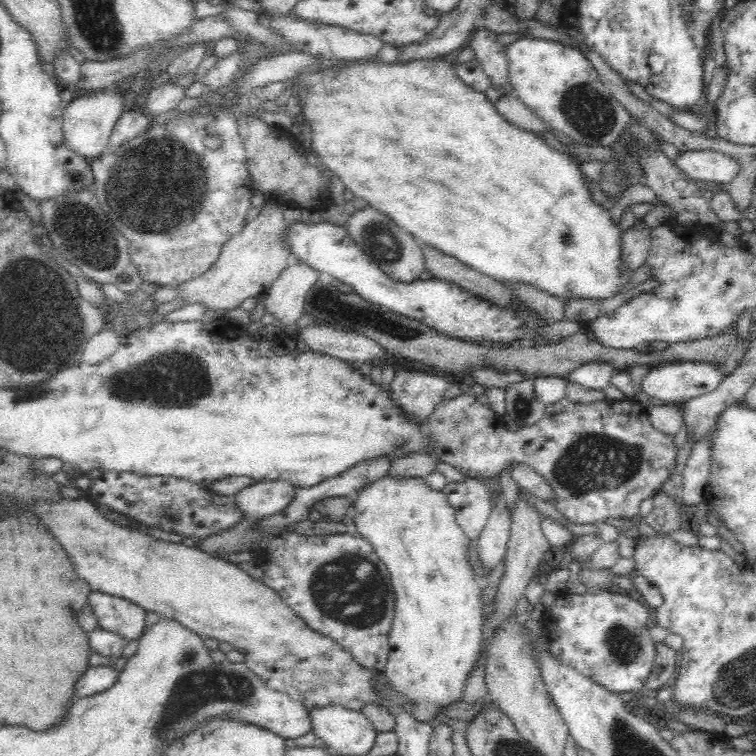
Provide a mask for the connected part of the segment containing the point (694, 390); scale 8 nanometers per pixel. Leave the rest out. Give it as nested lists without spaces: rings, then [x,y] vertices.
[[[708,362],[663,363],[650,369],[644,376],[638,390],[642,389],[649,397],[660,399],[663,403],[684,404],[688,400],[713,392],[720,386],[725,376],[718,371],[718,366]]]

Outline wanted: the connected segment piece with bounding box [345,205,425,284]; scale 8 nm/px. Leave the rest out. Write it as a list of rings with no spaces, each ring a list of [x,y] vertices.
[[[368,205],[356,210],[345,226],[350,237],[364,251],[364,254],[368,255],[392,280],[408,284],[418,279],[424,272],[425,260],[420,243],[383,212]]]

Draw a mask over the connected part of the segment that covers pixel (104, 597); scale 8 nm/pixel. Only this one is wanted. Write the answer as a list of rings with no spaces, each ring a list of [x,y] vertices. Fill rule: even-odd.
[[[91,591],[87,599],[103,630],[120,634],[128,641],[136,641],[145,634],[146,611],[140,605],[100,591]]]

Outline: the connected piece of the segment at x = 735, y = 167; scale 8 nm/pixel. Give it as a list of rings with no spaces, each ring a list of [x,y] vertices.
[[[706,149],[680,153],[676,166],[695,181],[727,184],[739,173],[739,163],[728,154]]]

